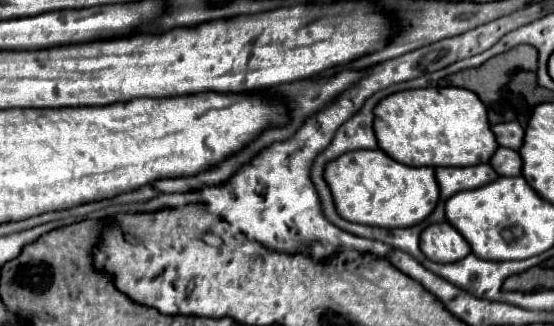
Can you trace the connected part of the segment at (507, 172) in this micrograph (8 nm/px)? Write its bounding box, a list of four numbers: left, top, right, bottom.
[489,148,521,176]

